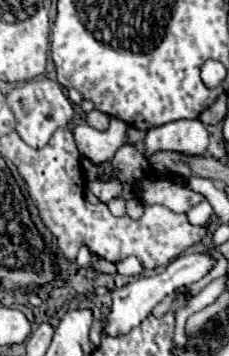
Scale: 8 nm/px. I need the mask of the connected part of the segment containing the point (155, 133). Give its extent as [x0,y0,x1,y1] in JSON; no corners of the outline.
[143,120,209,156]

